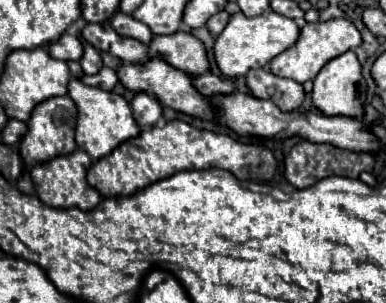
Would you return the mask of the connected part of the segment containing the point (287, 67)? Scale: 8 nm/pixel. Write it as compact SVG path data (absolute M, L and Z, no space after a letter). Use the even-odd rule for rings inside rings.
M338 18L338 20L328 20L328 22L314 22L314 24L306 24L300 32L300 38L294 46L290 46L288 50L284 50L282 54L278 54L272 62L270 62L270 70L276 76L282 78L290 78L296 80L298 84L304 84L308 80L314 80L316 74L320 72L320 68L324 64L328 64L330 60L334 60L336 56L354 50L356 46L362 44L362 34L356 30L356 26L352 22L348 22L346 18Z

